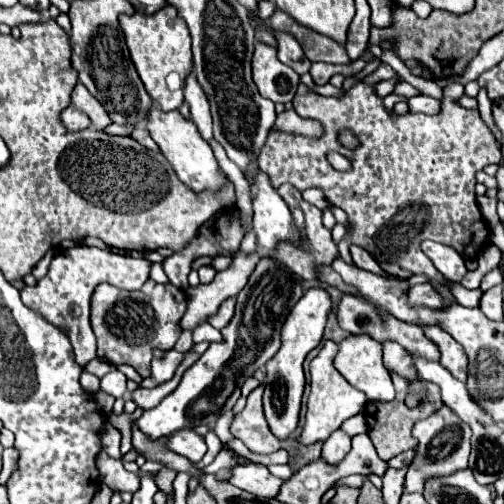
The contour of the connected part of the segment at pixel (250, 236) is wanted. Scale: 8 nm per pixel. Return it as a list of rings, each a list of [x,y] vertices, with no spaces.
[[[253,230],[246,233],[239,250],[236,253],[230,254],[230,255],[238,255],[240,252],[244,253],[251,253],[254,252],[257,249],[257,242],[256,242],[256,235]]]

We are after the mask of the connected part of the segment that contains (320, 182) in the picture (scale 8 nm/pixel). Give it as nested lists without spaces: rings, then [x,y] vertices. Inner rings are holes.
[[[450,82],[443,88],[440,114],[428,116],[428,114],[404,114],[396,116],[394,112],[388,112],[382,104],[382,98],[374,94],[372,86],[356,84],[352,86],[342,98],[326,98],[316,92],[312,92],[306,84],[298,84],[298,94],[294,96],[292,104],[294,110],[304,118],[322,120],[326,126],[326,134],[322,138],[306,138],[306,136],[290,136],[284,132],[272,132],[258,156],[258,168],[270,176],[270,182],[274,188],[282,186],[284,182],[296,186],[300,192],[306,188],[320,188],[326,196],[326,200],[332,206],[342,208],[348,214],[350,228],[346,232],[346,240],[350,244],[356,244],[364,250],[368,250],[380,264],[398,264],[404,270],[410,270],[412,274],[422,274],[428,278],[428,282],[446,298],[446,306],[456,304],[456,298],[442,274],[434,270],[434,264],[428,260],[428,256],[420,250],[420,244],[424,240],[442,242],[446,246],[452,246],[458,254],[462,254],[464,260],[476,258],[480,248],[490,242],[490,228],[486,226],[478,202],[476,202],[476,172],[480,172],[488,164],[498,164],[502,160],[500,144],[494,136],[494,132],[484,124],[478,110],[468,110],[458,104],[458,100],[464,96],[464,84]],[[350,128],[352,134],[358,138],[358,150],[348,150],[338,140],[338,130]],[[326,152],[340,152],[344,154],[354,170],[338,172],[326,162]]]

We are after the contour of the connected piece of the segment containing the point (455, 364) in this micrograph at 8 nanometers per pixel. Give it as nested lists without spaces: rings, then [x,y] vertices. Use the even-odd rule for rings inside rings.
[[[424,326],[422,330],[424,330],[426,338],[430,338],[438,346],[438,350],[442,354],[440,364],[446,370],[450,370],[450,374],[454,374],[454,378],[464,382],[466,380],[466,364],[468,364],[464,348],[458,342],[454,342],[454,338],[450,338],[450,334],[446,334],[440,326]]]

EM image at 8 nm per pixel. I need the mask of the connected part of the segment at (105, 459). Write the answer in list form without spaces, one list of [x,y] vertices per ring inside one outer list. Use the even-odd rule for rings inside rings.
[[[104,450],[98,454],[98,470],[100,470],[100,480],[112,492],[136,492],[140,486],[140,478],[124,470],[122,460],[110,458]]]

